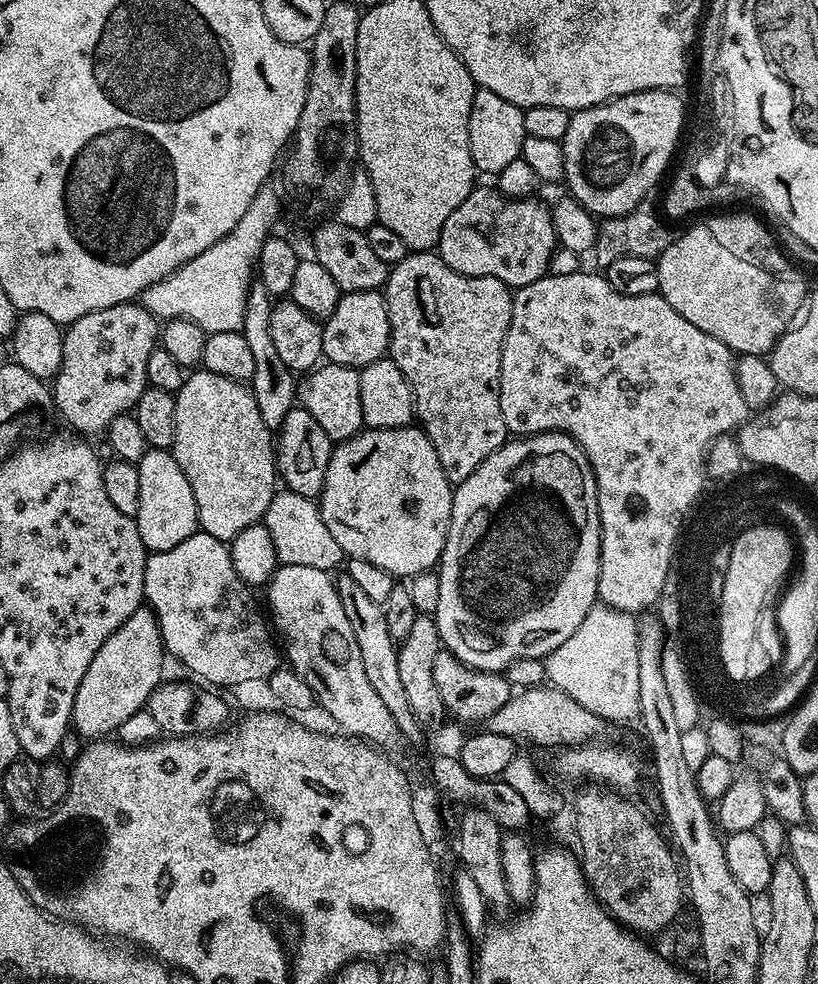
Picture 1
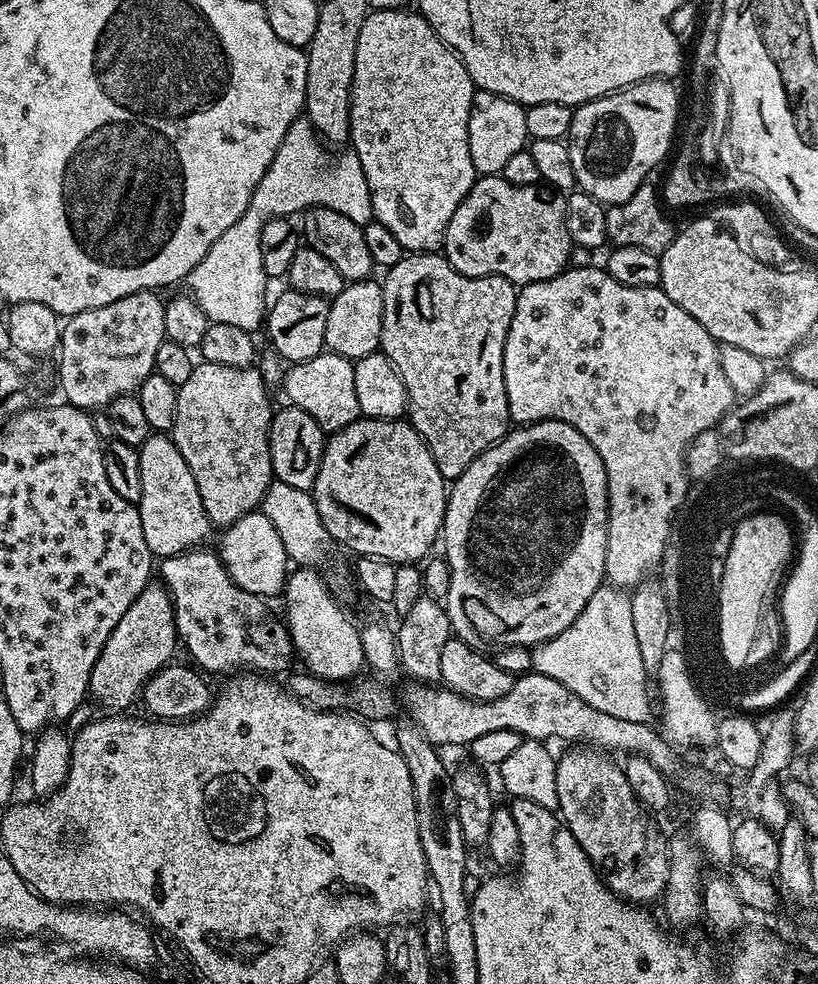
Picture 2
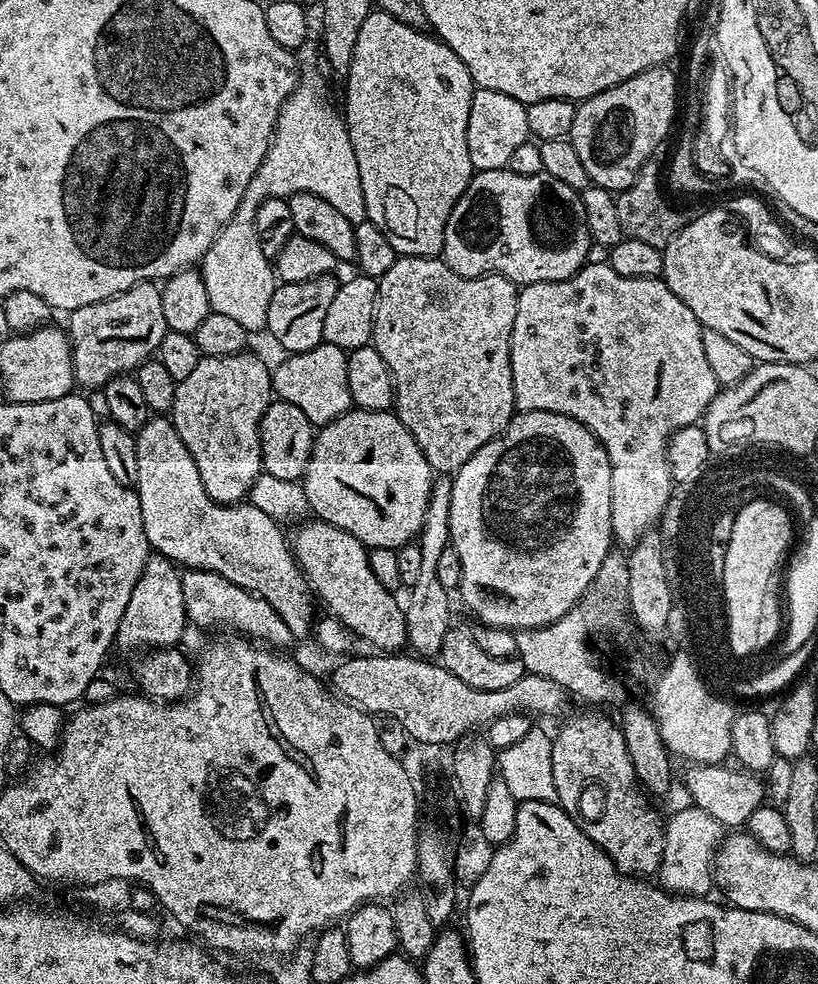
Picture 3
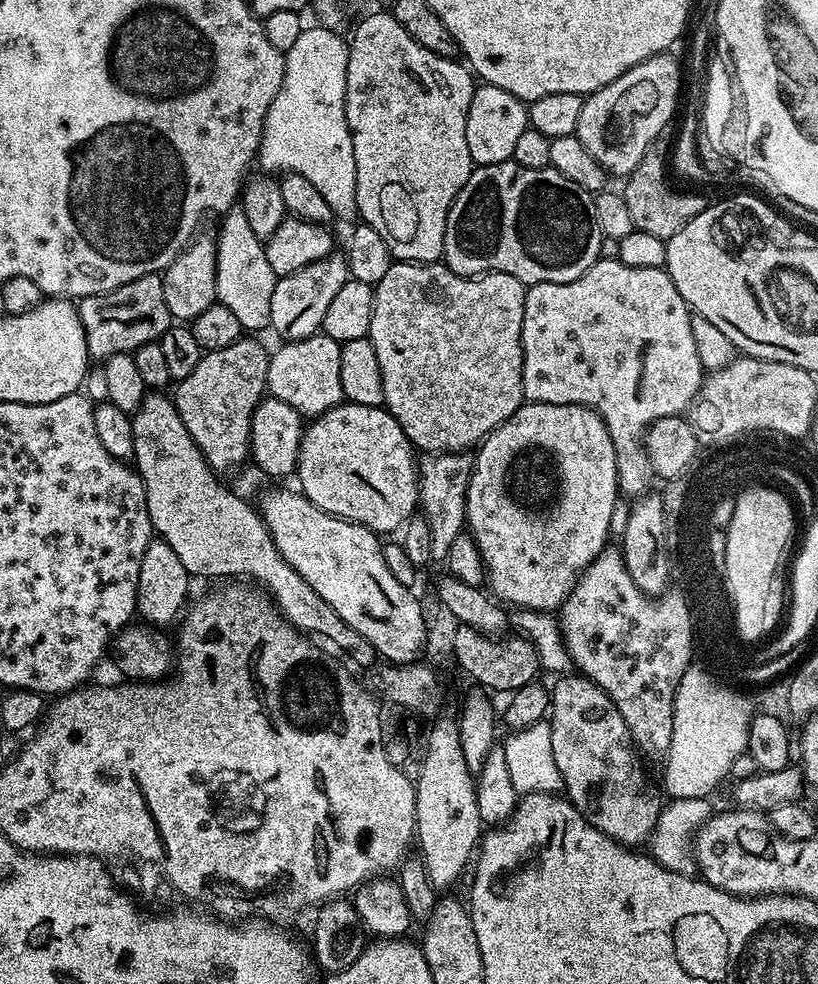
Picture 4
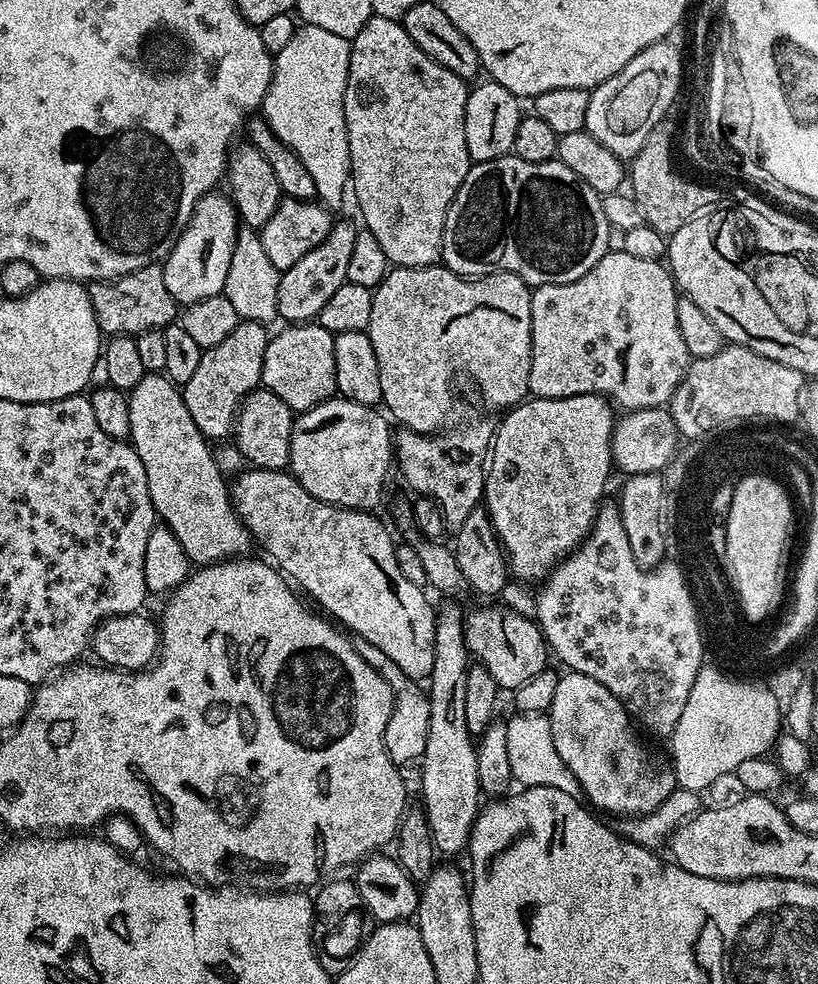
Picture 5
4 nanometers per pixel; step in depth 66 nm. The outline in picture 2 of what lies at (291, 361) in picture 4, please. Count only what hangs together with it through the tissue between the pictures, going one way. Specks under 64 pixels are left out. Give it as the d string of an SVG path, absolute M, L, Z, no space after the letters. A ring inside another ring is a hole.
M325 350L301 364L292 364L285 371L282 392L288 395L287 403L291 407L306 410L326 434L342 430L361 419L358 393L354 391L354 363L333 352Z

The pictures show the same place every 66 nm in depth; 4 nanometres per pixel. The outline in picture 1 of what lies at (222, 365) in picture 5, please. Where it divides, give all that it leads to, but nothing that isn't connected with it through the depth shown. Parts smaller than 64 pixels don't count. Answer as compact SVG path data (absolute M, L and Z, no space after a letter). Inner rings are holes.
M192 370L185 375L184 384L175 392L176 405L174 406L174 442L170 449L172 457L182 466L182 474L186 474L186 482L190 482L190 490L194 490L194 502L196 503L196 518L199 527L208 535L225 542L231 542L242 530L261 523L270 506L271 499L278 491L278 473L276 470L276 449L274 447L273 429L262 422L262 413L258 410L258 402L254 402L254 394L247 383L222 378L222 374L214 374L207 370Z

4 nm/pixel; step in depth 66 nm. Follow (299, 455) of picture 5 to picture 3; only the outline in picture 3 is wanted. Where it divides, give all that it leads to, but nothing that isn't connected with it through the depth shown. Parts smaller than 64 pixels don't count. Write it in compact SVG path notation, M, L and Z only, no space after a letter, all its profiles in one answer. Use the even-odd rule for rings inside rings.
M356 408L351 412L342 414L338 418L334 418L334 422L323 425L316 432L316 441L312 447L310 462L306 466L302 481L311 515L315 519L326 521L330 526L338 526L338 530L346 530L350 534L354 534L354 538L358 538L358 542L362 542L364 547L369 550L374 548L398 549L404 544L413 543L419 537L420 531L424 528L426 508L432 497L433 483L434 473L430 462L426 462L426 454L422 454L418 442L414 442L414 434L410 434L410 430L406 430L406 426L402 426L402 422L397 418L395 411L367 412L364 408Z

